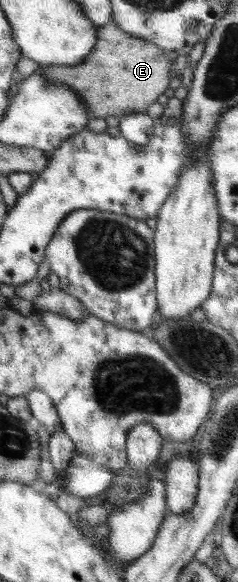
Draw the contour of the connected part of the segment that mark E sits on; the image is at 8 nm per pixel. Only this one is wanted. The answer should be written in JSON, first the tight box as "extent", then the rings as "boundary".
{"extent":[38,21,175,118],"boundary":[[[114,21],[100,28],[97,46],[80,65],[40,65],[38,71],[50,81],[60,81],[81,94],[89,106],[89,118],[114,115],[122,118],[128,113],[147,112],[170,82],[170,70],[175,62],[158,45],[131,36]]]}

